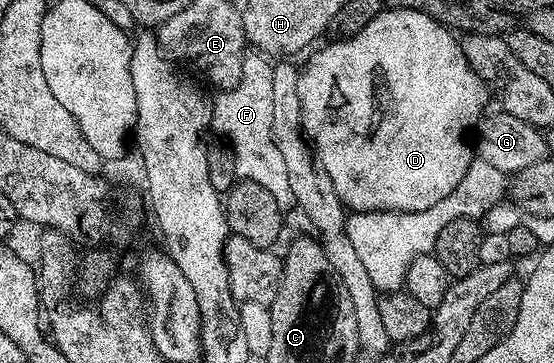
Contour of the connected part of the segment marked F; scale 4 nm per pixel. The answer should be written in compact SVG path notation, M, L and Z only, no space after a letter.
M250 52L242 59L242 75L238 77L238 83L235 86L223 89L222 94L212 102L212 113L210 124L213 133L223 134L230 143L229 149L234 156L234 167L238 173L238 178L243 182L260 184L260 188L276 200L276 204L284 212L290 212L295 209L295 202L292 196L291 185L288 184L287 169L284 168L283 157L280 152L276 152L276 147L272 144L272 76L274 67L261 53Z

